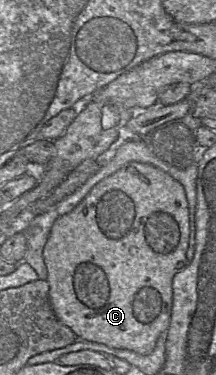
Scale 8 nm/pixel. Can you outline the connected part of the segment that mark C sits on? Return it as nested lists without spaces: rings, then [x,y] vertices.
[[[127,164],[98,182],[71,212],[59,216],[51,228],[43,250],[43,258],[48,271],[46,280],[50,286],[50,303],[54,313],[63,324],[75,332],[77,339],[97,342],[116,349],[127,349],[141,355],[150,354],[156,347],[160,335],[169,329],[173,307],[172,282],[174,276],[187,266],[189,238],[189,208],[182,184],[151,164]]]

